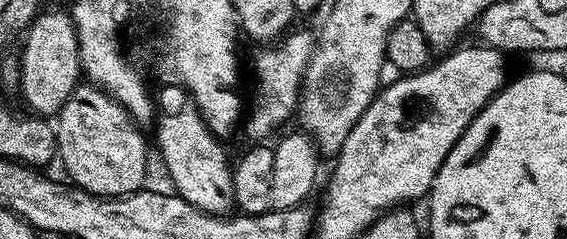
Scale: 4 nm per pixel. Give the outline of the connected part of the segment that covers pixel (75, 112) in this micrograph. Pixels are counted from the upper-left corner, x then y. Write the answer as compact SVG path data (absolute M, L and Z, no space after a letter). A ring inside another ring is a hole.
M79 84L56 118L58 157L66 168L65 176L97 197L139 192L146 181L146 141L138 129L139 122L114 97L96 85Z

